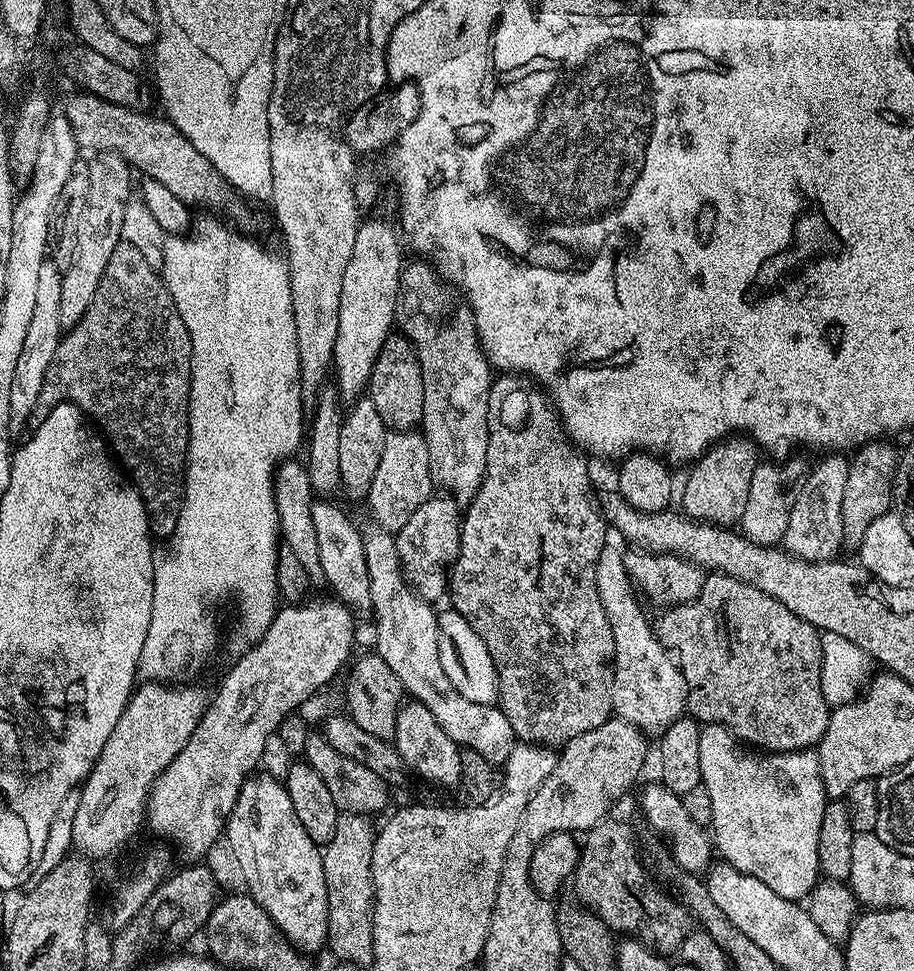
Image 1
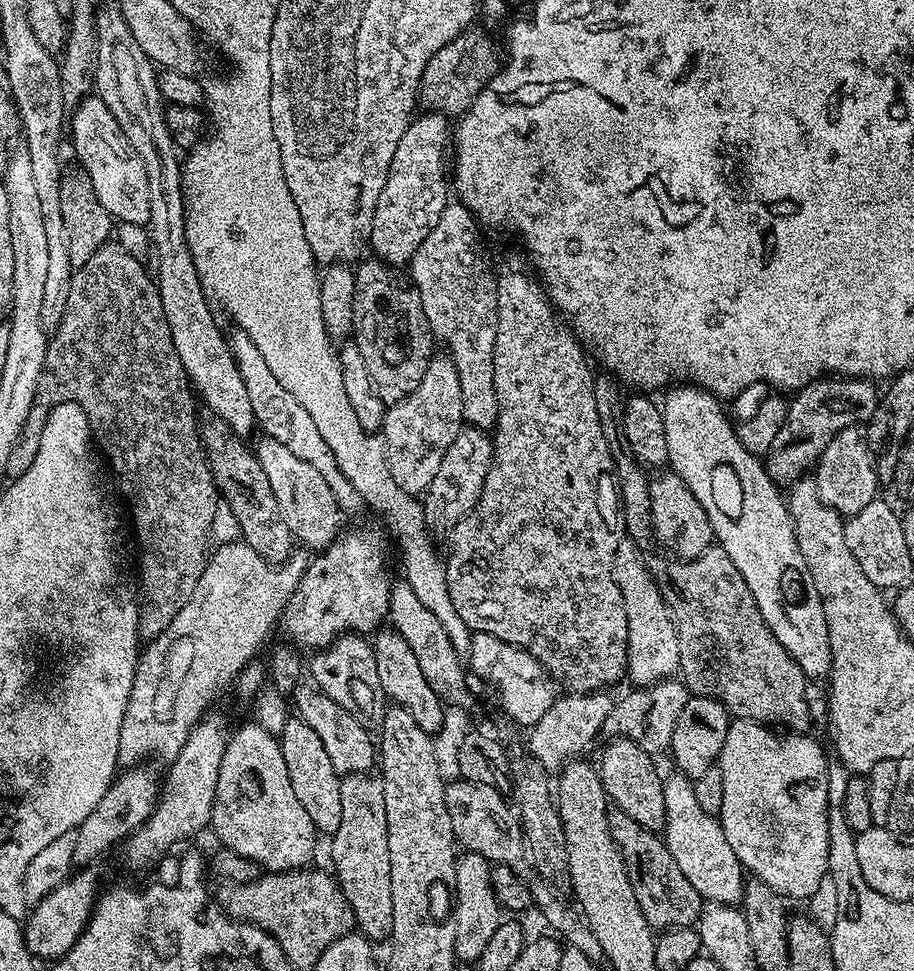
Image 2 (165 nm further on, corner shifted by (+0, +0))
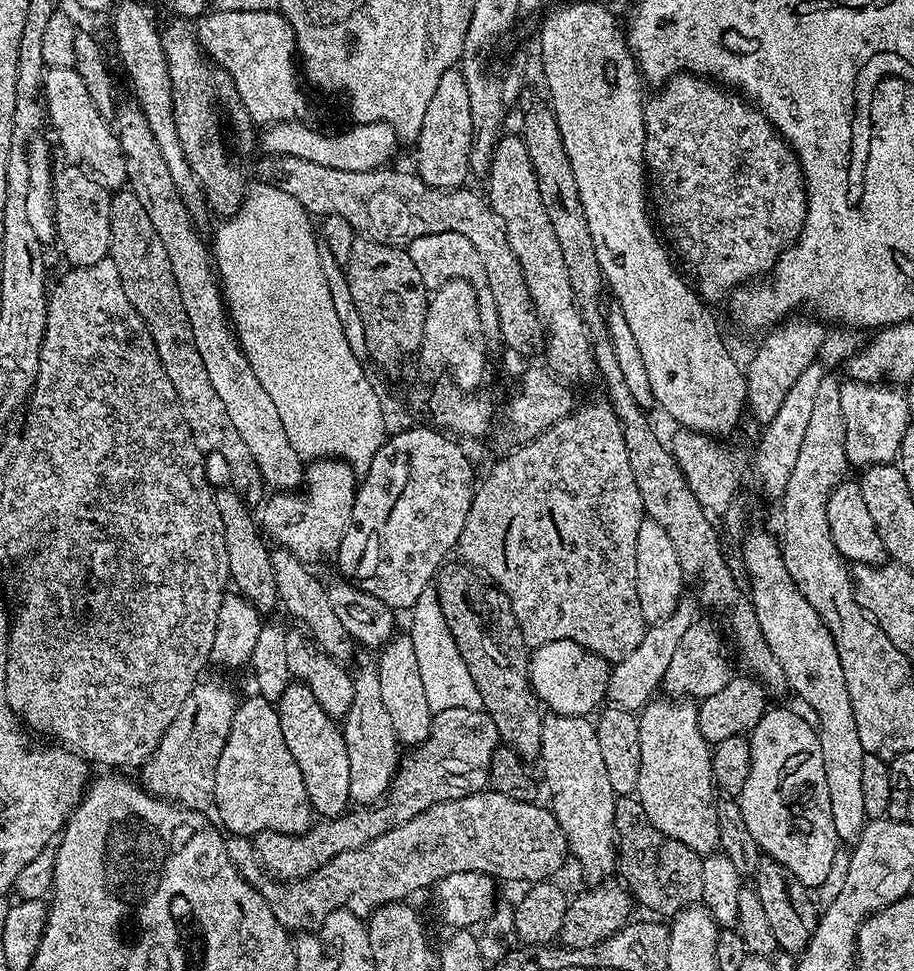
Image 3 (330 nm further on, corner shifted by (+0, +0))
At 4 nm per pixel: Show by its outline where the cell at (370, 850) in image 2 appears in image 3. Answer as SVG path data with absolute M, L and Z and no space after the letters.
M368 654L360 655L354 660L354 664L357 664L352 672L354 698L350 702L350 710L344 715L342 731L346 742L346 758L350 758L350 797L357 805L372 806L379 801L376 800L379 796L381 799L387 795L388 787L392 784L398 763L398 741L394 728L390 726L390 718L386 715L386 706L382 703L375 659Z

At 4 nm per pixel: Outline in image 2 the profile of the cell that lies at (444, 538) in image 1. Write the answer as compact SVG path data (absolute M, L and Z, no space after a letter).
M471 426L461 427L454 442L450 442L450 450L446 450L446 455L442 457L442 466L438 466L438 474L434 474L434 482L430 482L428 491L422 496L429 533L451 533L456 523L470 514L482 494L486 474L492 465L493 443L493 437L487 431Z

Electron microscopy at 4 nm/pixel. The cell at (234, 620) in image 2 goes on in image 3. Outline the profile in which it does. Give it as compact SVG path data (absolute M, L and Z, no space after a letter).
M316 458L311 463L304 473L302 492L305 492L305 496L276 492L269 495L258 508L259 527L269 537L272 535L277 545L305 562L320 560L323 556L331 557L338 551L342 534L352 521L352 507L358 487L357 473L344 459Z

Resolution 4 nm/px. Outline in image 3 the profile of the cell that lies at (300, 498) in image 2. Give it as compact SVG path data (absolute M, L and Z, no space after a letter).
M129 102L125 108L124 105L117 107L114 129L120 137L121 148L125 154L127 183L149 211L150 219L166 246L174 279L178 282L182 303L190 326L193 327L195 345L198 346L211 383L226 406L232 425L242 434L242 439L254 456L261 477L269 489L276 492L299 489L304 483L306 471L305 461L300 461L302 453L290 446L290 438L286 434L286 426L282 426L282 418L278 418L274 398L270 398L262 382L258 382L258 374L254 374L254 366L250 366L248 353L240 347L240 342L236 339L209 249L207 252L203 240L196 233L199 232L197 225L193 224L186 206L176 195L174 178L170 178L170 166L166 166L166 161L162 158L162 150L158 148L158 142L154 140L154 133L150 130L150 122L146 122L146 114L142 114L139 104Z

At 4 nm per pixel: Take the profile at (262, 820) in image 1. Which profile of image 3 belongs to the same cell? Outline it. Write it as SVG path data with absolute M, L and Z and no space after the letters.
M252 694L249 700L239 701L230 734L226 738L226 746L222 746L222 758L218 758L218 774L214 774L214 794L215 815L220 815L219 823L233 836L251 838L262 830L296 836L312 827L314 813L306 794L306 782L302 782L302 770L298 770L298 762L294 762L294 754L290 754L286 738L282 738L282 722L273 701L263 700L258 694Z

